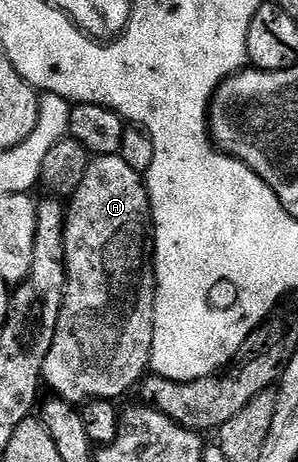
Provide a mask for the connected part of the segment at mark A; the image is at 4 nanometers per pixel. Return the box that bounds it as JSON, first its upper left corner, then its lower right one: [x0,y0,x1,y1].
[42,154,154,405]

